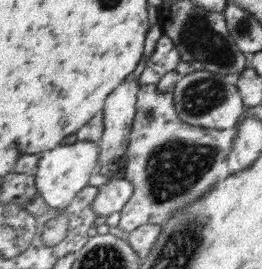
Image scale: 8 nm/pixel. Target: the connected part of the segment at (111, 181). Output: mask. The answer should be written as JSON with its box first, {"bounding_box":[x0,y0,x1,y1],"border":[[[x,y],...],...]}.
{"bounding_box":[90,178,131,217],"border":[[[108,178],[107,181],[97,186],[94,200],[90,202],[90,210],[97,216],[108,217],[112,212],[124,208],[131,196],[131,186],[123,178]]]}

